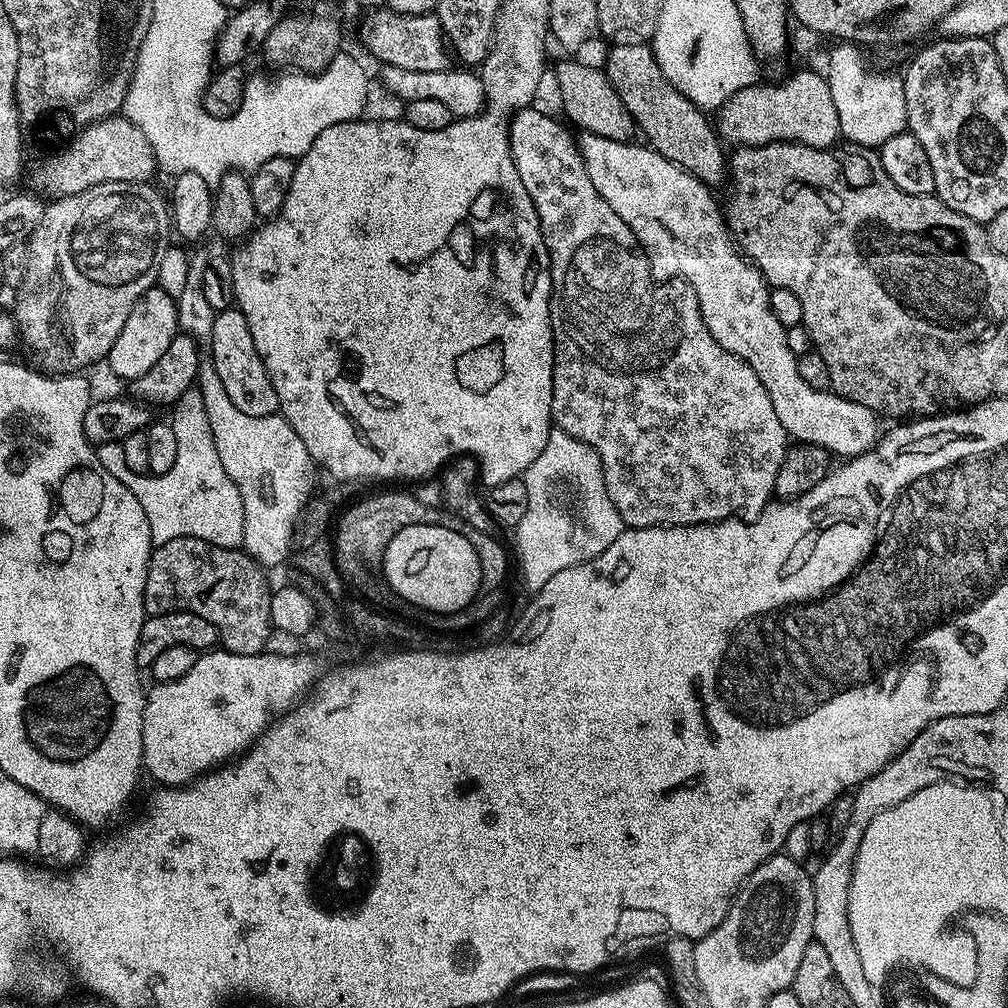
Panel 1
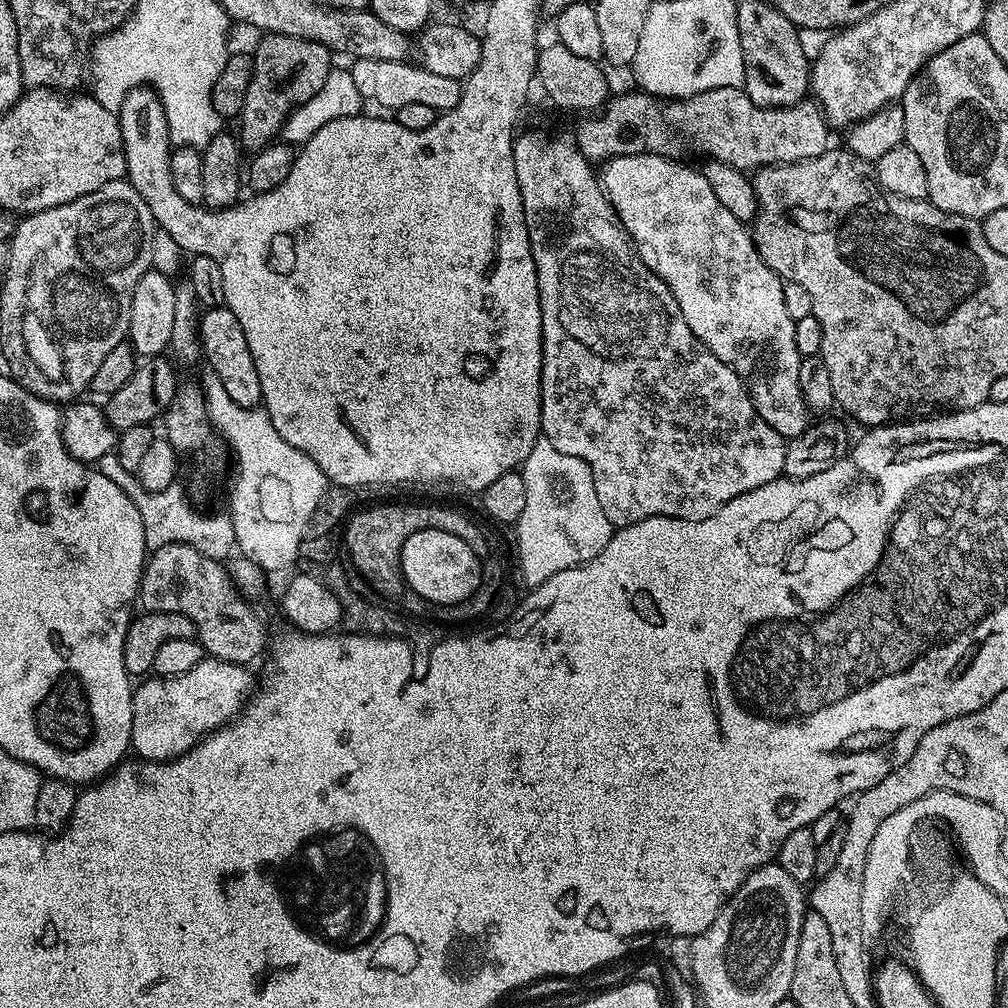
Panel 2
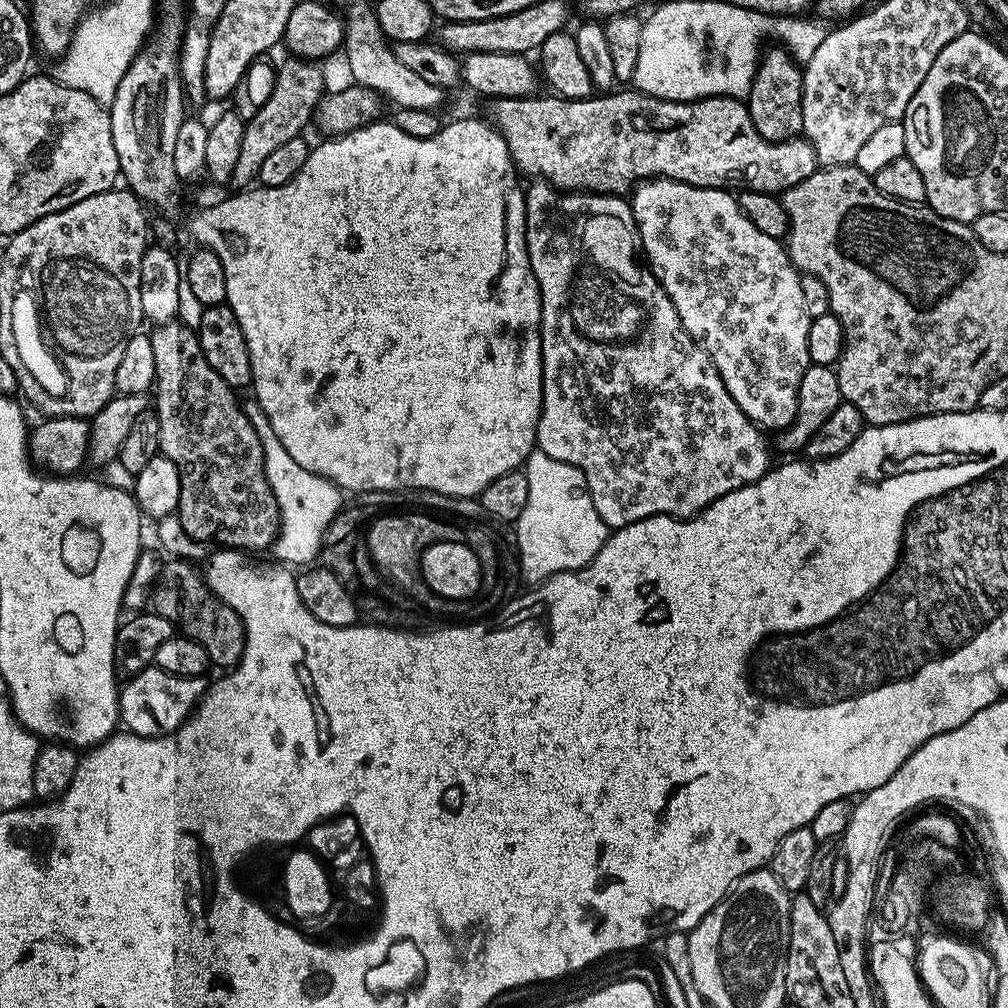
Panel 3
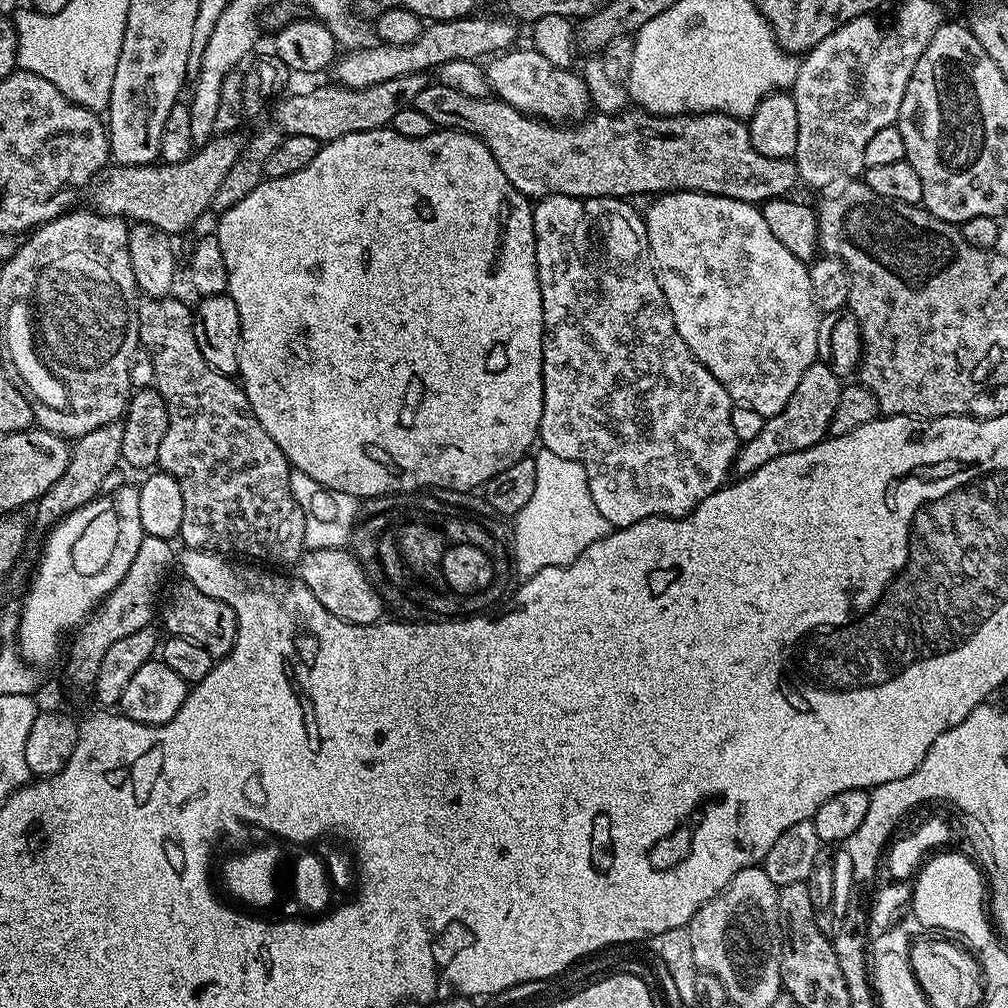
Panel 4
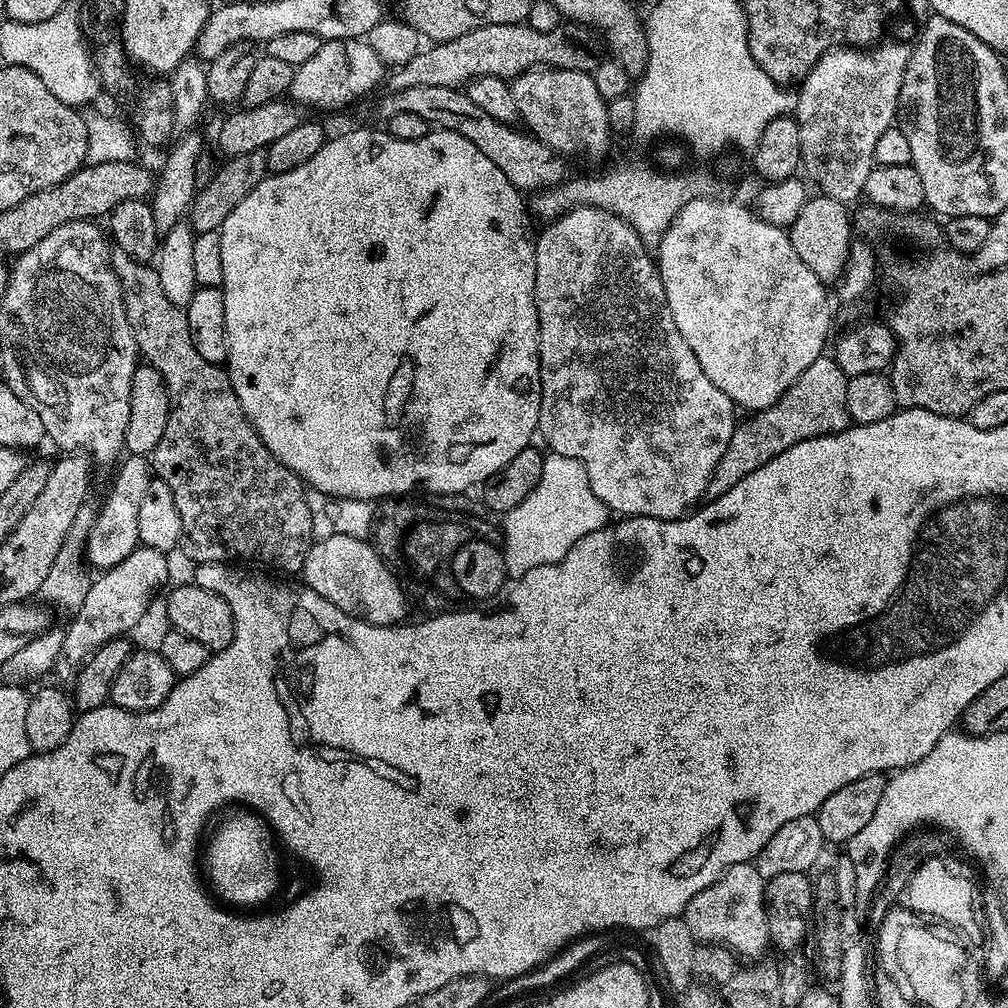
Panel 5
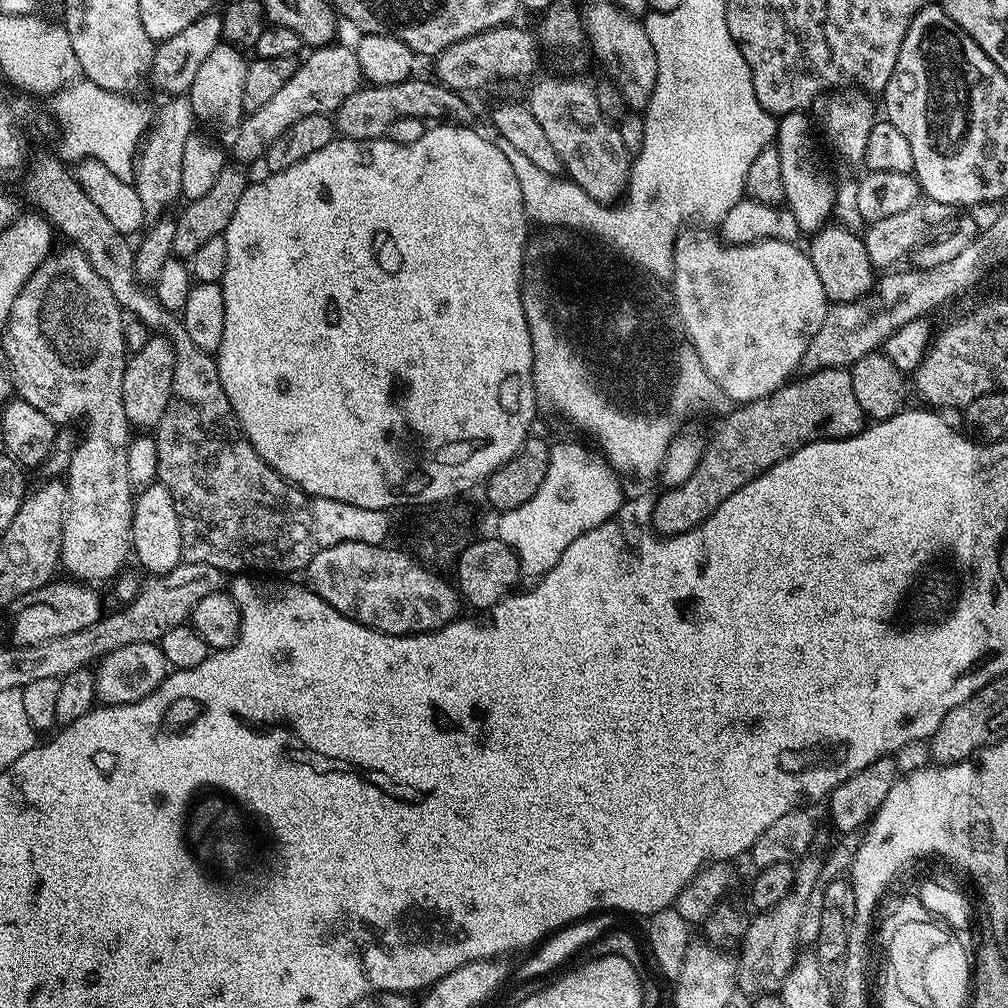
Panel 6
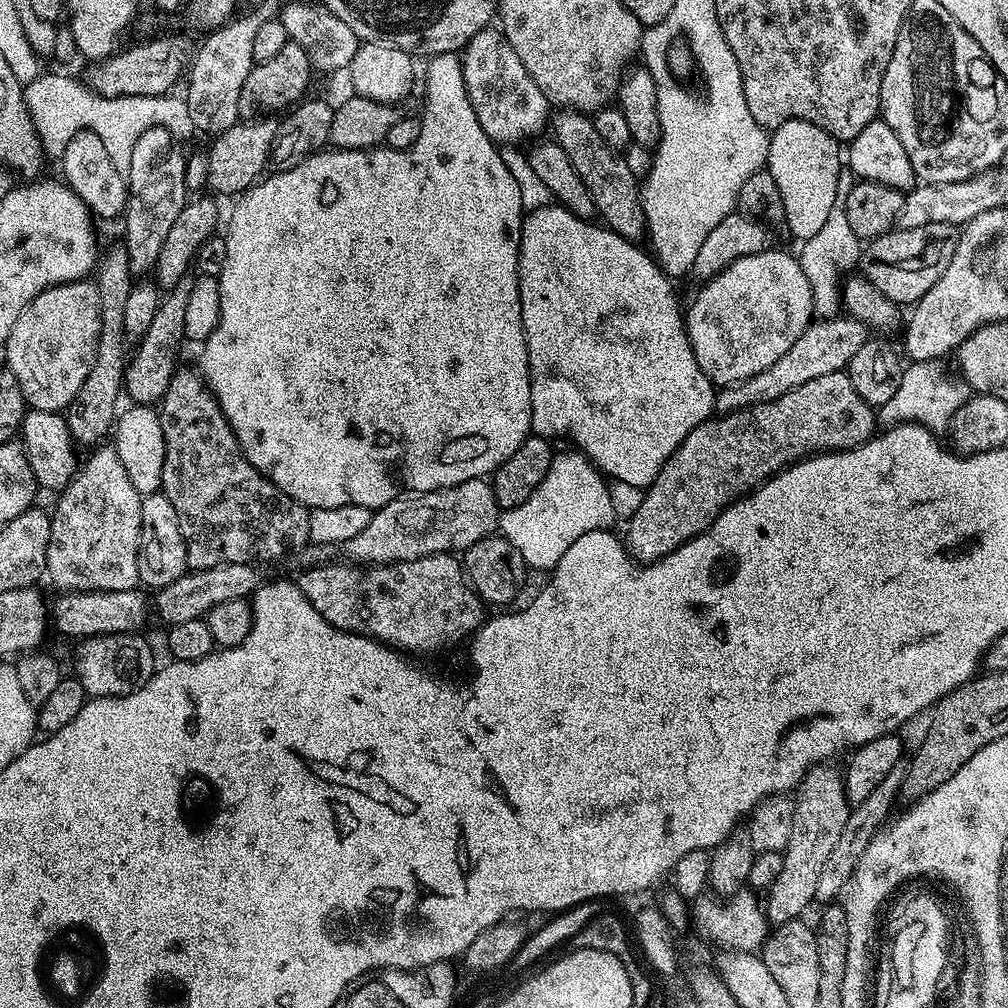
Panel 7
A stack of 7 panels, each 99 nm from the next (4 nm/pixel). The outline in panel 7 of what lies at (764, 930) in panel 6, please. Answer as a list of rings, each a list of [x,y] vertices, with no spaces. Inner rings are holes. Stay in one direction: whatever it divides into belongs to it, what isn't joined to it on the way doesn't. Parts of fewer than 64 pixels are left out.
[[[825,762],[809,768],[803,782],[795,789],[794,830],[783,851],[782,874],[778,874],[766,892],[766,919],[769,925],[779,926],[791,920],[799,920],[805,915],[803,912],[813,906],[819,874],[845,829],[850,805],[841,769],[832,766]]]

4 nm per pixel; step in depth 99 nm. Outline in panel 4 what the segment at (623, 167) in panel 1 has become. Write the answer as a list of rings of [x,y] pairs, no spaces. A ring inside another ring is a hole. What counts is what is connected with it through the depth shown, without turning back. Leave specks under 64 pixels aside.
[[[665,192],[657,195],[656,200],[646,211],[648,225],[648,249],[652,255],[652,265],[658,278],[658,286],[662,286],[662,294],[670,306],[670,314],[674,314],[674,326],[678,326],[678,334],[682,334],[682,342],[690,346],[694,358],[722,382],[726,394],[730,394],[733,405],[737,409],[745,408],[759,418],[767,418],[778,414],[786,402],[790,402],[790,394],[802,382],[802,374],[810,365],[817,363],[818,357],[818,326],[820,325],[821,311],[817,308],[814,298],[810,294],[809,265],[805,261],[794,258],[774,234],[770,234],[770,226],[766,226],[763,211],[755,204],[747,204],[734,198],[725,196],[711,196],[705,192]]]

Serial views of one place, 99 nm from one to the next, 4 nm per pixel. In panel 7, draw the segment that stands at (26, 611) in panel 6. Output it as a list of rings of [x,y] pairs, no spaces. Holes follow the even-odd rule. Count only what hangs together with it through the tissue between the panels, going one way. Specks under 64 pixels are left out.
[[[114,590],[113,592],[64,592],[50,604],[50,620],[60,632],[75,638],[89,636],[113,636],[119,632],[136,634],[150,616],[150,600],[143,591]]]

